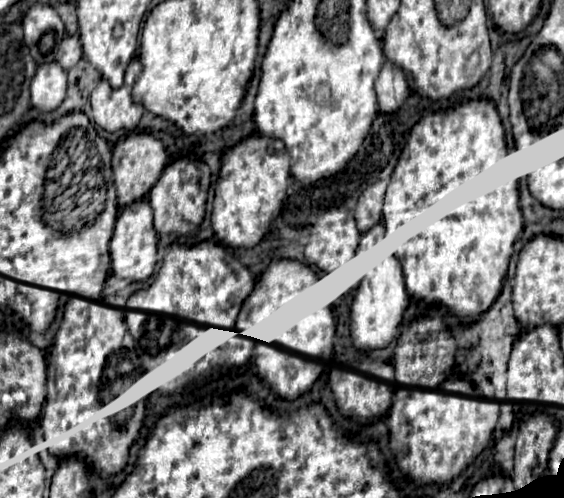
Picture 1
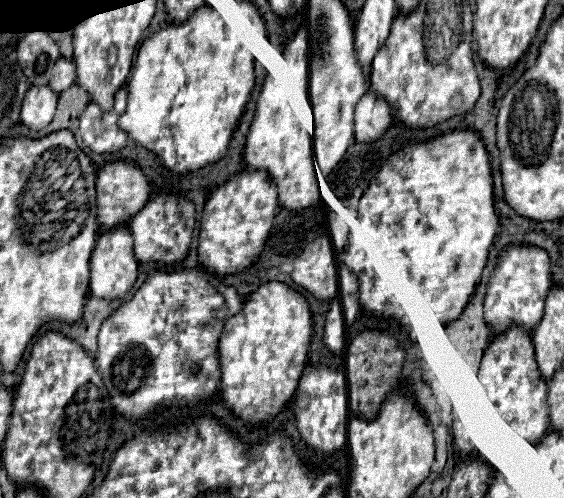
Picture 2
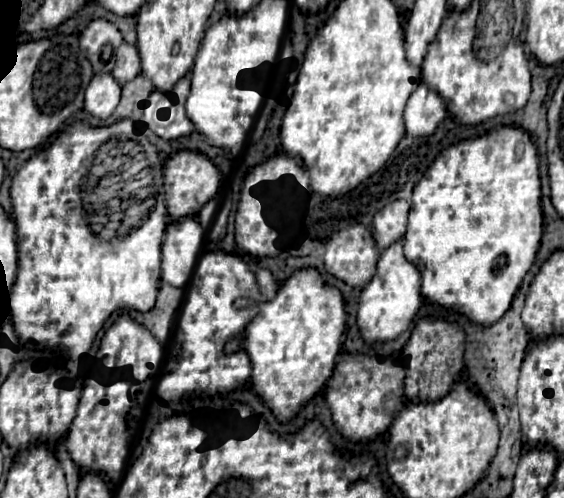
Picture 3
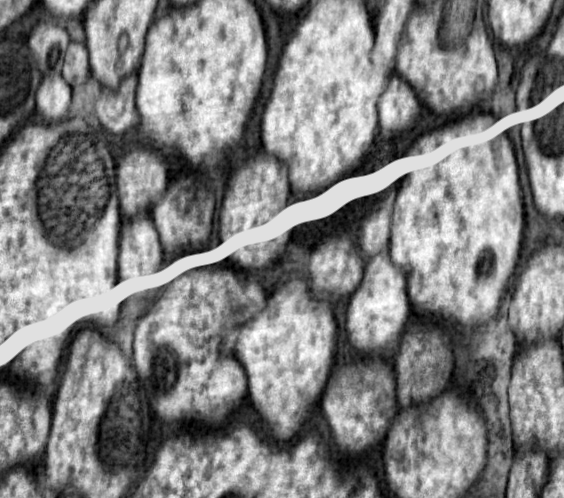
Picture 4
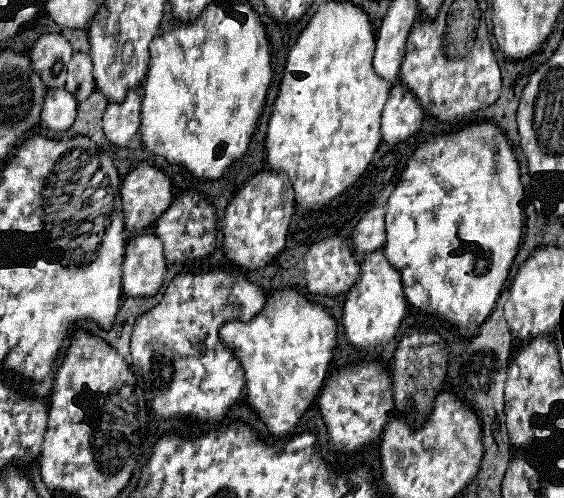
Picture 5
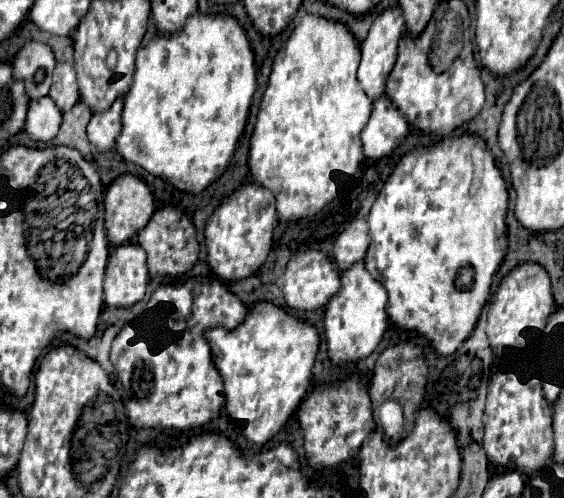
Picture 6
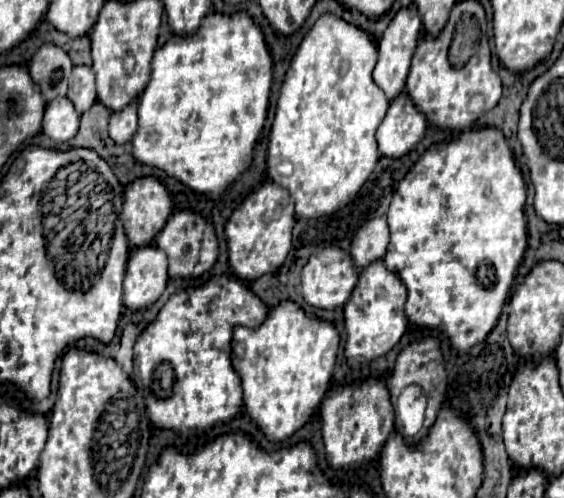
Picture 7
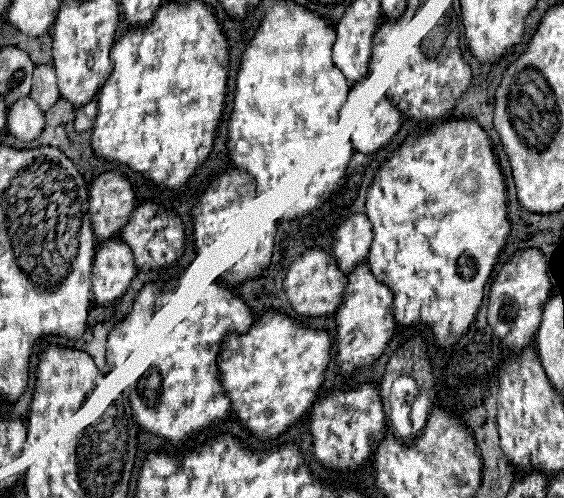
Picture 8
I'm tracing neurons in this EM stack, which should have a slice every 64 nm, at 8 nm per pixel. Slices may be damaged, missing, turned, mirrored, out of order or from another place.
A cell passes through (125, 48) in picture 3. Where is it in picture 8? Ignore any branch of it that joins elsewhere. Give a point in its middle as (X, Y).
(46, 93)

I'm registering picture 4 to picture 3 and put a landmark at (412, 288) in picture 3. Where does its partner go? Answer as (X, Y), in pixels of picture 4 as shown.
(400, 289)

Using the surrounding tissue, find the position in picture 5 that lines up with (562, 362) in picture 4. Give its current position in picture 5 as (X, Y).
(557, 353)

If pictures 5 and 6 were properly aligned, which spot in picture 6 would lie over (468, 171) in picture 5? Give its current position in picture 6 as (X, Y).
(450, 180)

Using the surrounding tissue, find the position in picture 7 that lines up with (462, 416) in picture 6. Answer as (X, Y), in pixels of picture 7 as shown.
(483, 407)

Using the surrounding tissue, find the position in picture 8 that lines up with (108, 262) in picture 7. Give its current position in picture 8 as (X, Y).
(74, 250)

